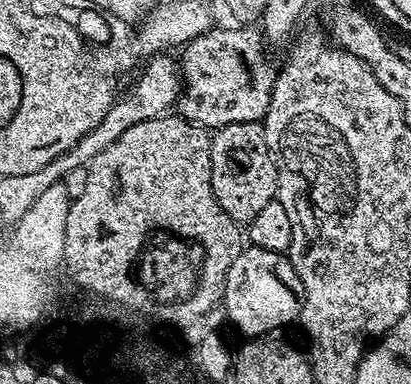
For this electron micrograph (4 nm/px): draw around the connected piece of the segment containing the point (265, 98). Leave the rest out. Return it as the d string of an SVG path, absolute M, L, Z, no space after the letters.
M251 25L230 26L212 26L210 31L203 32L186 44L181 53L181 94L177 111L198 127L218 129L234 123L258 123L267 116L267 110L271 107L277 71L267 60L267 51L263 48L264 36Z

